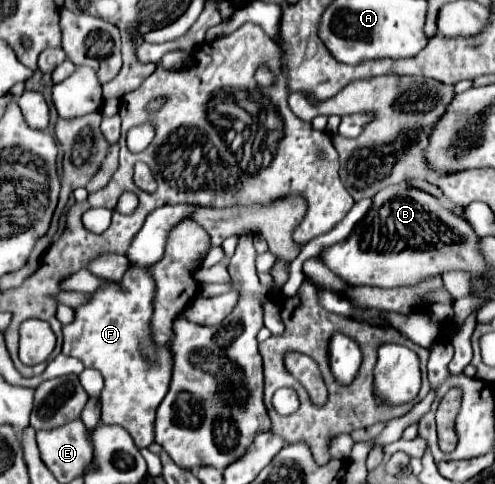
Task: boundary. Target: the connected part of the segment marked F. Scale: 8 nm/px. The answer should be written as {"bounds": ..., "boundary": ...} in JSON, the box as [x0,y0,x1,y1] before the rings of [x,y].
{"bounds":[63,266,173,448],"boundary":[[[133,266],[133,270],[127,272],[125,278],[121,280],[121,288],[119,288],[117,282],[107,282],[101,290],[97,290],[97,292],[93,294],[93,300],[91,300],[89,304],[77,308],[75,322],[69,324],[69,326],[63,326],[63,336],[65,336],[65,340],[63,340],[63,352],[65,352],[67,356],[79,358],[79,360],[85,364],[85,368],[97,368],[97,370],[103,374],[103,378],[105,378],[105,394],[101,394],[101,422],[103,422],[103,424],[119,424],[119,426],[123,426],[123,428],[133,436],[137,448],[145,448],[145,446],[149,446],[149,444],[153,442],[155,410],[157,410],[157,406],[161,404],[161,400],[165,398],[165,394],[167,394],[167,390],[169,390],[171,372],[173,372],[173,352],[169,350],[169,346],[157,346],[157,344],[153,342],[153,336],[151,336],[151,314],[153,314],[153,306],[151,306],[151,304],[153,304],[154,293],[155,282],[153,274],[149,274],[147,266]]]}

